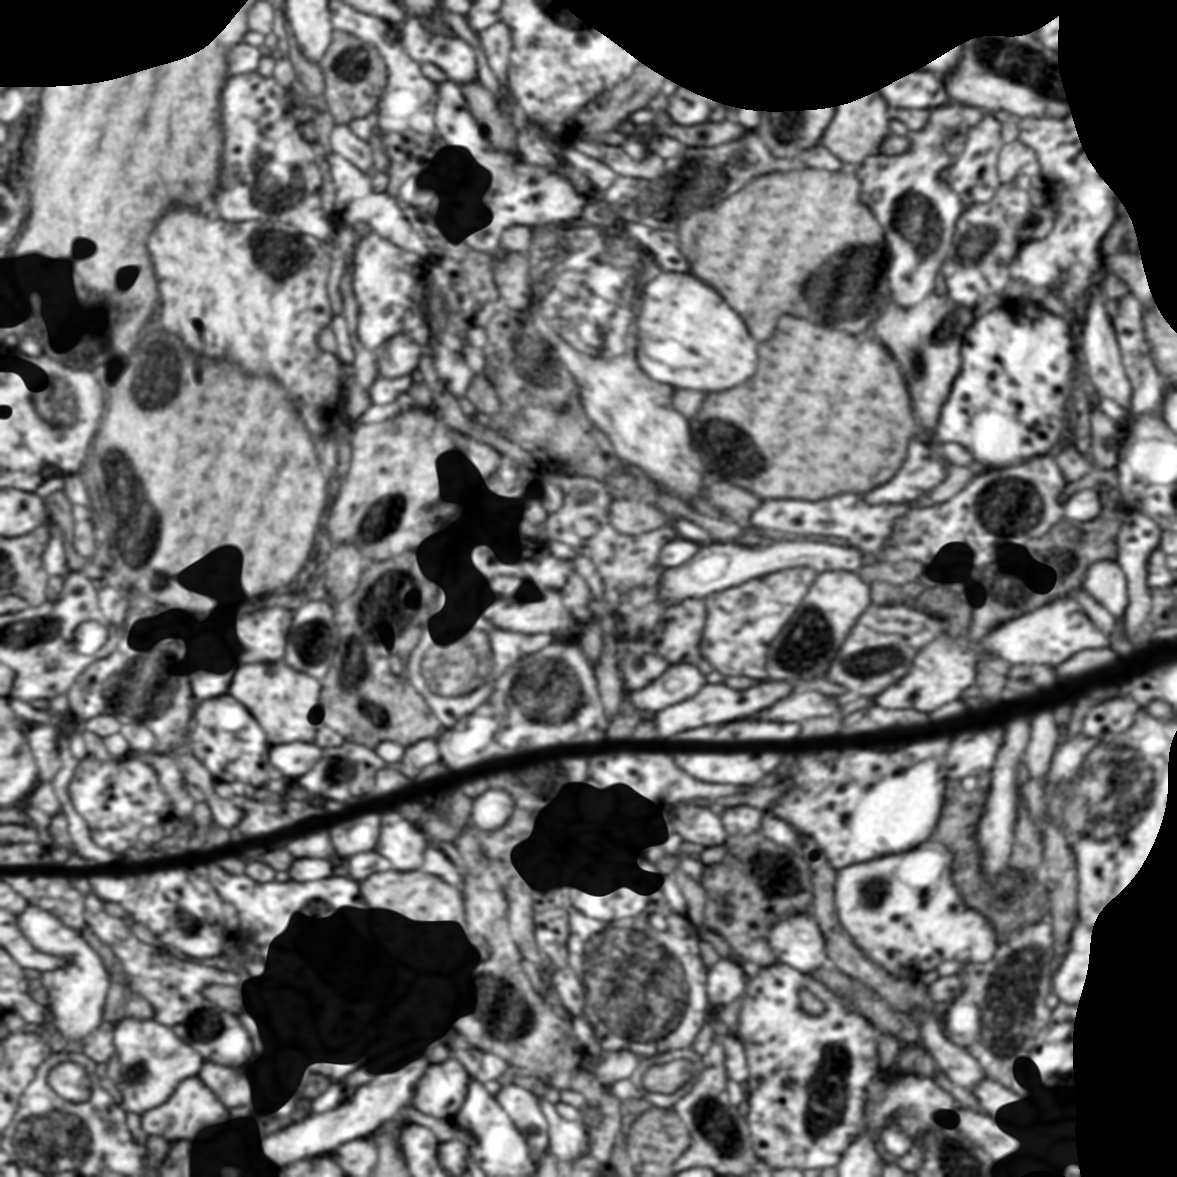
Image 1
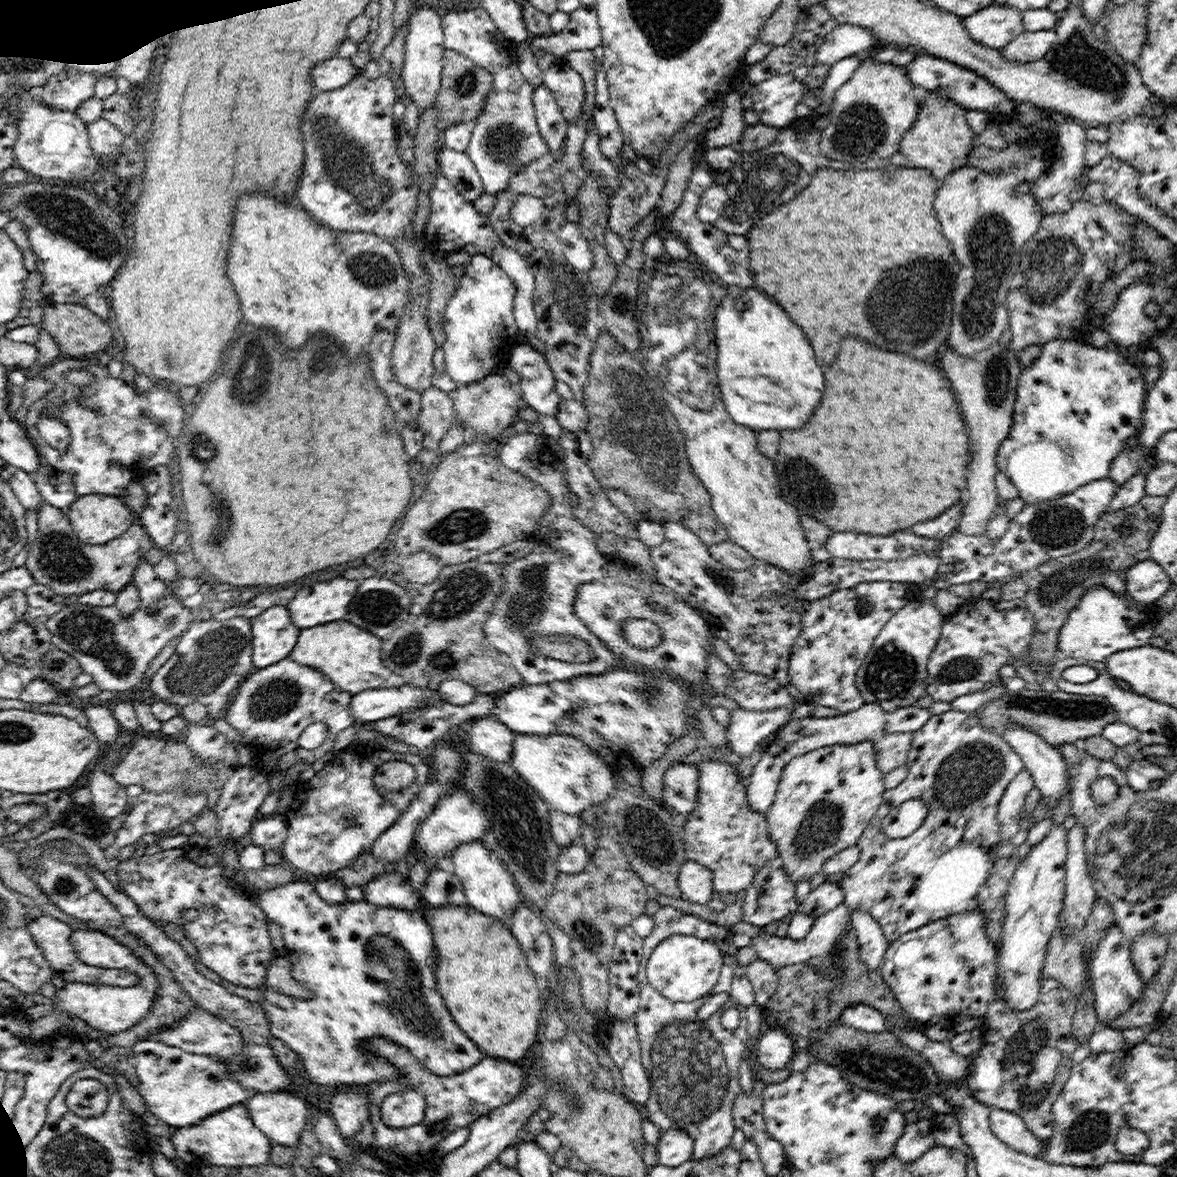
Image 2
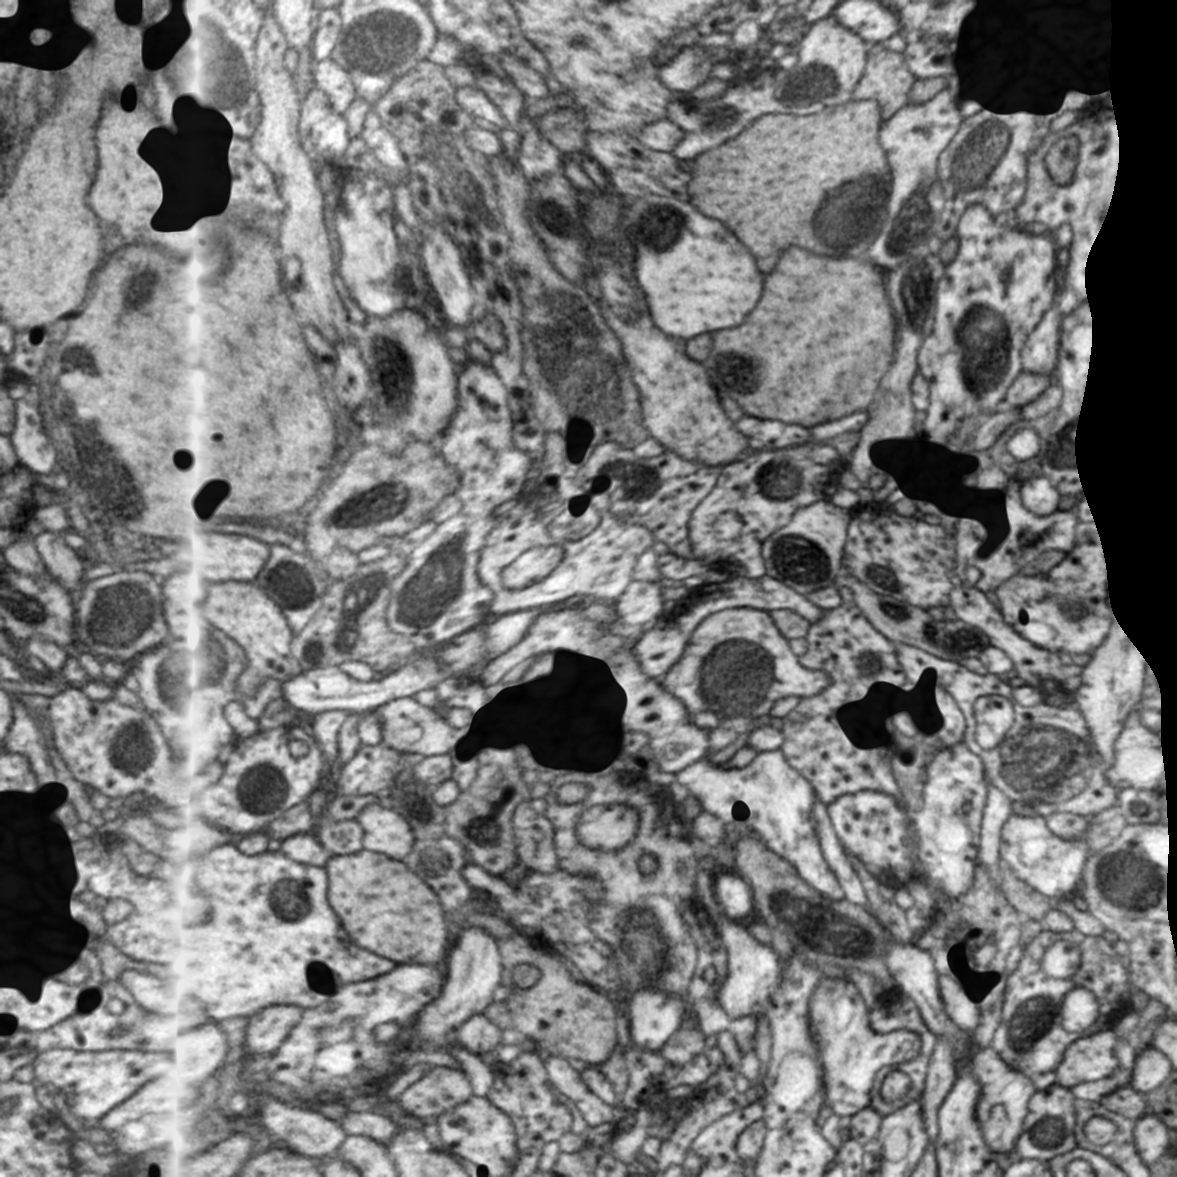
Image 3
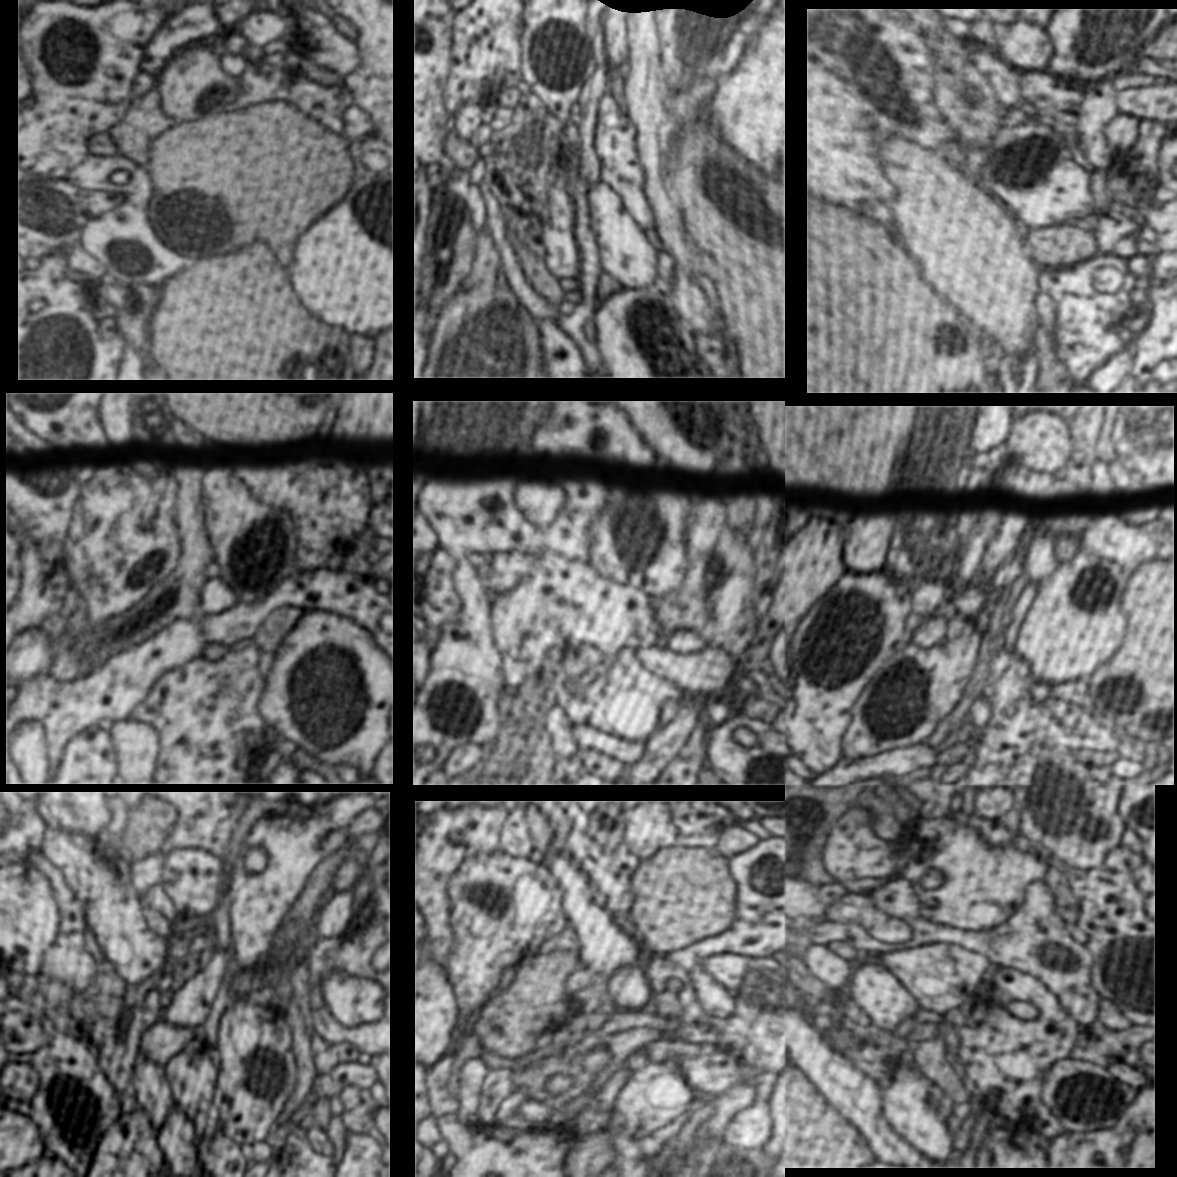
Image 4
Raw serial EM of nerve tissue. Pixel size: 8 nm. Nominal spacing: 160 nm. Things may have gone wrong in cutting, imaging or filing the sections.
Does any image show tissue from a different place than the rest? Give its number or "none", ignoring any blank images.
none

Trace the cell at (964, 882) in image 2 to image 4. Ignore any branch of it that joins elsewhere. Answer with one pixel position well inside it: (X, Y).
(210, 747)

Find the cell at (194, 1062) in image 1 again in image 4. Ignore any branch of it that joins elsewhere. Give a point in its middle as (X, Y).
(937, 974)

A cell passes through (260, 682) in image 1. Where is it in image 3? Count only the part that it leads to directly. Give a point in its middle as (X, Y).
(246, 613)

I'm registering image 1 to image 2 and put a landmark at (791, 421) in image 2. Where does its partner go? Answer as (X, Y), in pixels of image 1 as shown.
(719, 384)

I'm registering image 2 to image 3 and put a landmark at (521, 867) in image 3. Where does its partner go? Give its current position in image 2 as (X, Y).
(609, 983)

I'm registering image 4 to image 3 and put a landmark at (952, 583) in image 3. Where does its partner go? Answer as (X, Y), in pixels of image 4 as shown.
(78, 554)

